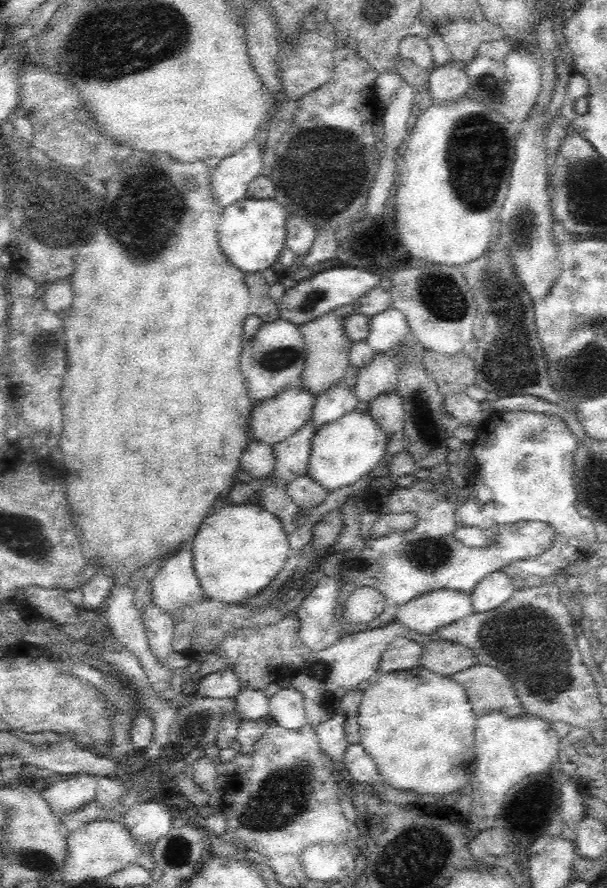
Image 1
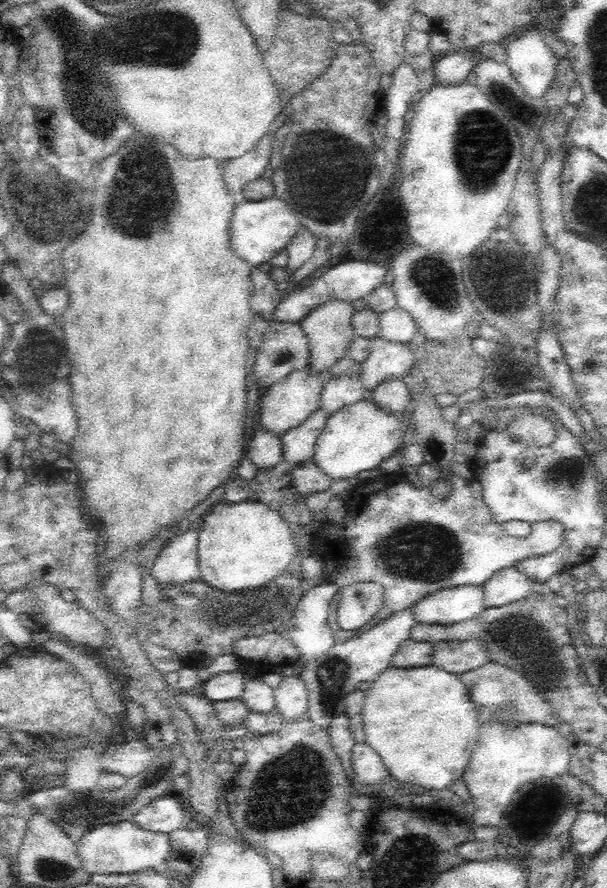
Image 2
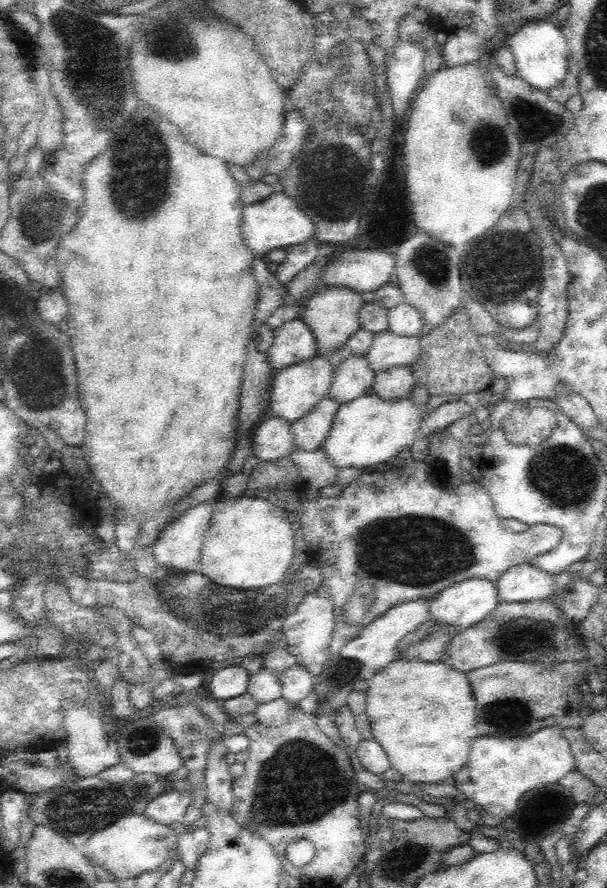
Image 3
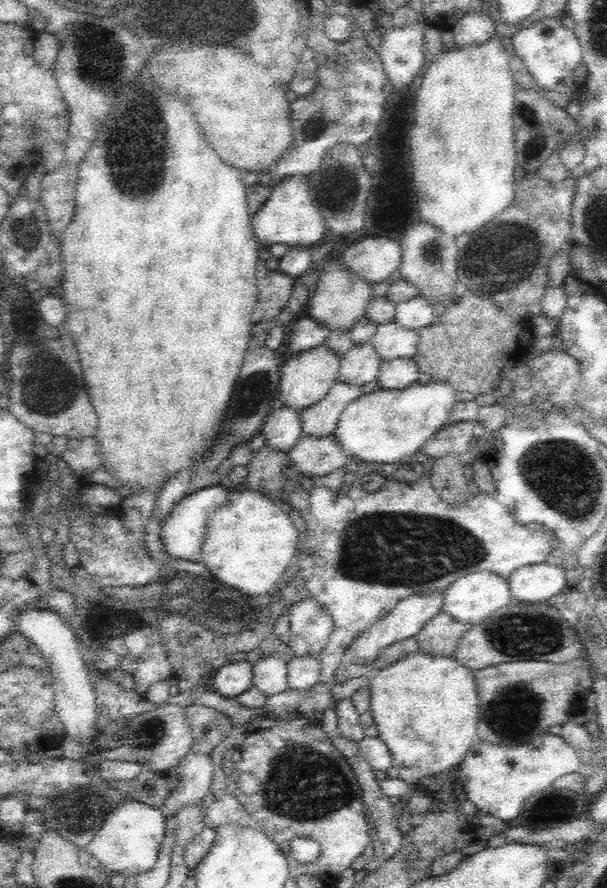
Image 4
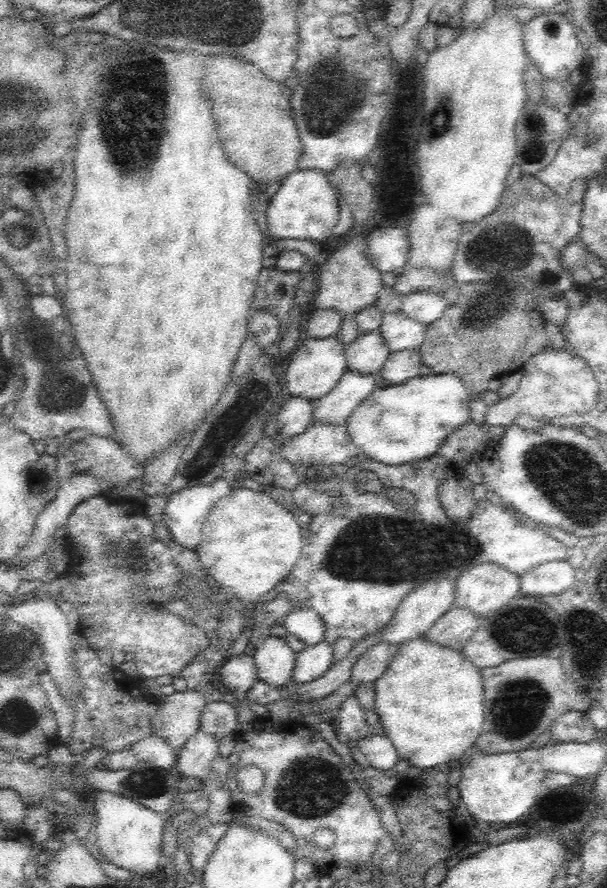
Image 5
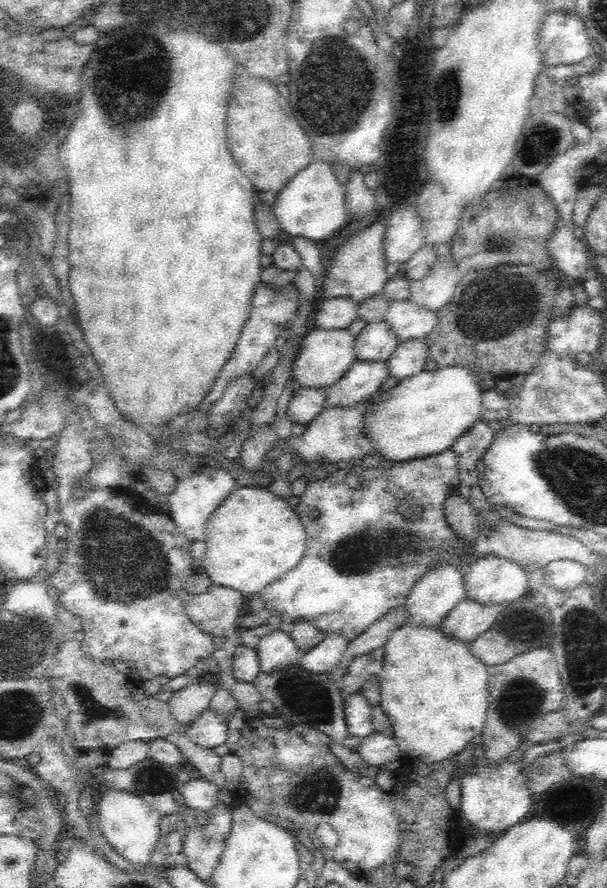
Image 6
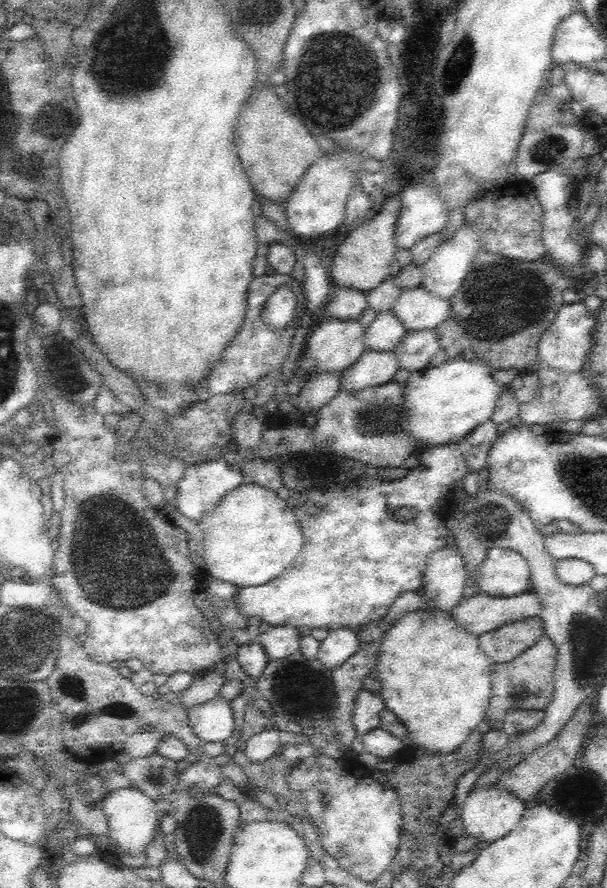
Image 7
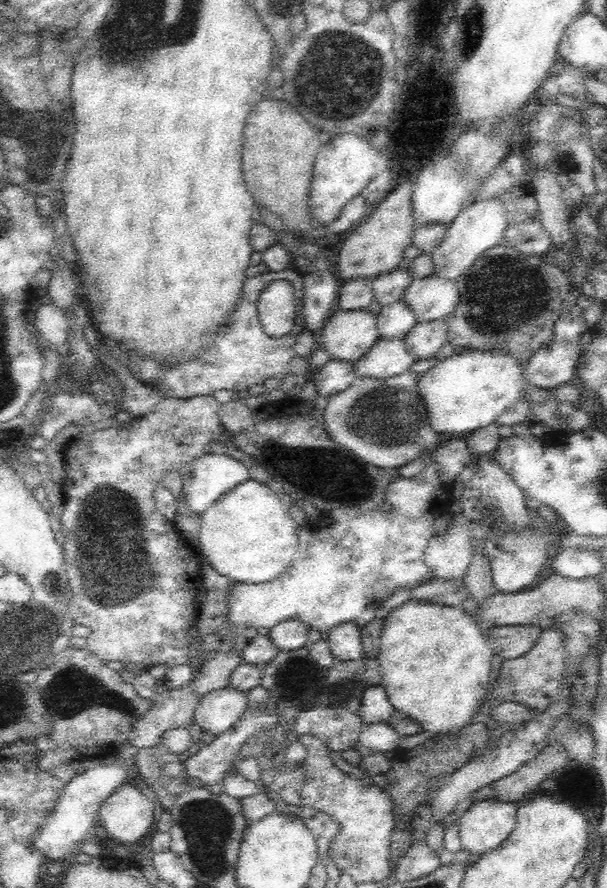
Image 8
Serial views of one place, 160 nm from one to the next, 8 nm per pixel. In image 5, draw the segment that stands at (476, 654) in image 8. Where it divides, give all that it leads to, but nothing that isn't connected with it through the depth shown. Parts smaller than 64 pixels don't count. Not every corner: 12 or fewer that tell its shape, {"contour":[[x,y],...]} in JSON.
{"contour":[[400,645],[374,684],[399,758],[434,768],[483,732],[462,651]]}

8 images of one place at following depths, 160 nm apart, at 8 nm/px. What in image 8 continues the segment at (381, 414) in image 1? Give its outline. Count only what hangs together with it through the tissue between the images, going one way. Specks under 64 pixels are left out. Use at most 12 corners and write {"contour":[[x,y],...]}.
{"contour":[[443,320],[417,322],[403,338],[416,361],[444,346]]}

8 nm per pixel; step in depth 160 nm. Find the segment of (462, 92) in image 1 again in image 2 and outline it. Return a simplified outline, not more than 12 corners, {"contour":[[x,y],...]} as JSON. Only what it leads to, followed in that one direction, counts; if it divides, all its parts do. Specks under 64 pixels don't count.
{"contour":[[450,50],[435,59],[434,75],[440,85],[467,80],[476,56]]}

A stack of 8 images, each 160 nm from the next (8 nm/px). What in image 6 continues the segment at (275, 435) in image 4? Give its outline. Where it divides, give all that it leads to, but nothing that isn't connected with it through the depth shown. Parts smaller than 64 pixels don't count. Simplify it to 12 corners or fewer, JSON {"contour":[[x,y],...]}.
{"contour":[[299,387],[287,407],[294,423],[306,426],[326,405],[322,388]]}

